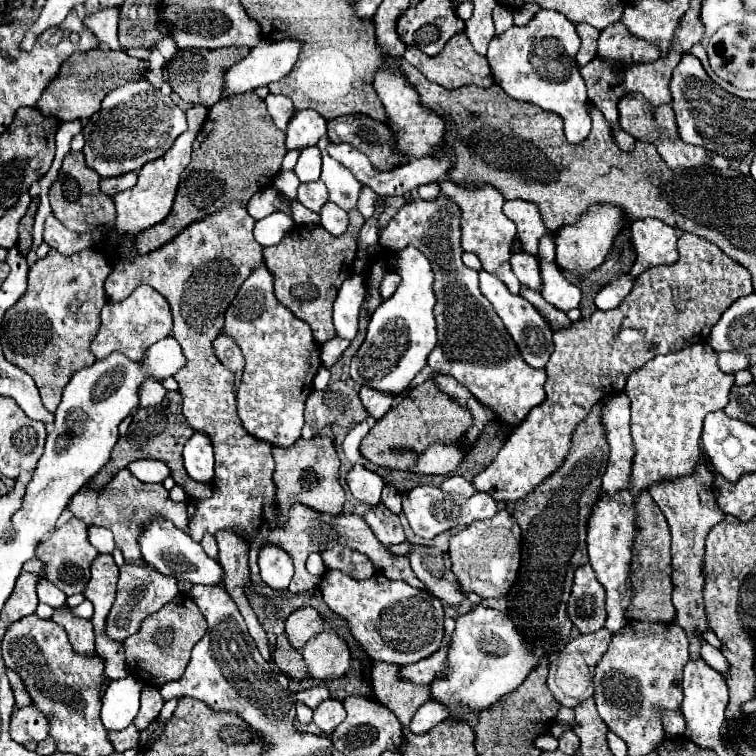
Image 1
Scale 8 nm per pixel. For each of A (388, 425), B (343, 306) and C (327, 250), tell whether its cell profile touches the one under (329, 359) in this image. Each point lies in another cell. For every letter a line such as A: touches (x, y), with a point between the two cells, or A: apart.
A: apart
B: touches (343, 338)
C: touches (327, 340)

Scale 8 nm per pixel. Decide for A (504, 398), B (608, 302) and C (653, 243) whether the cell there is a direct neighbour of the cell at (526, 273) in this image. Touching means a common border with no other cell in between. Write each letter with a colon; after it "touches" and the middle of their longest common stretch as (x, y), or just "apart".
A: apart
B: apart
C: apart

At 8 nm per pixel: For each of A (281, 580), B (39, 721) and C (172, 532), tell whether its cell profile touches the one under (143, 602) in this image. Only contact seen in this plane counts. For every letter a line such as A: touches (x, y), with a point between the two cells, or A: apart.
A: apart
B: apart
C: touches (161, 572)

